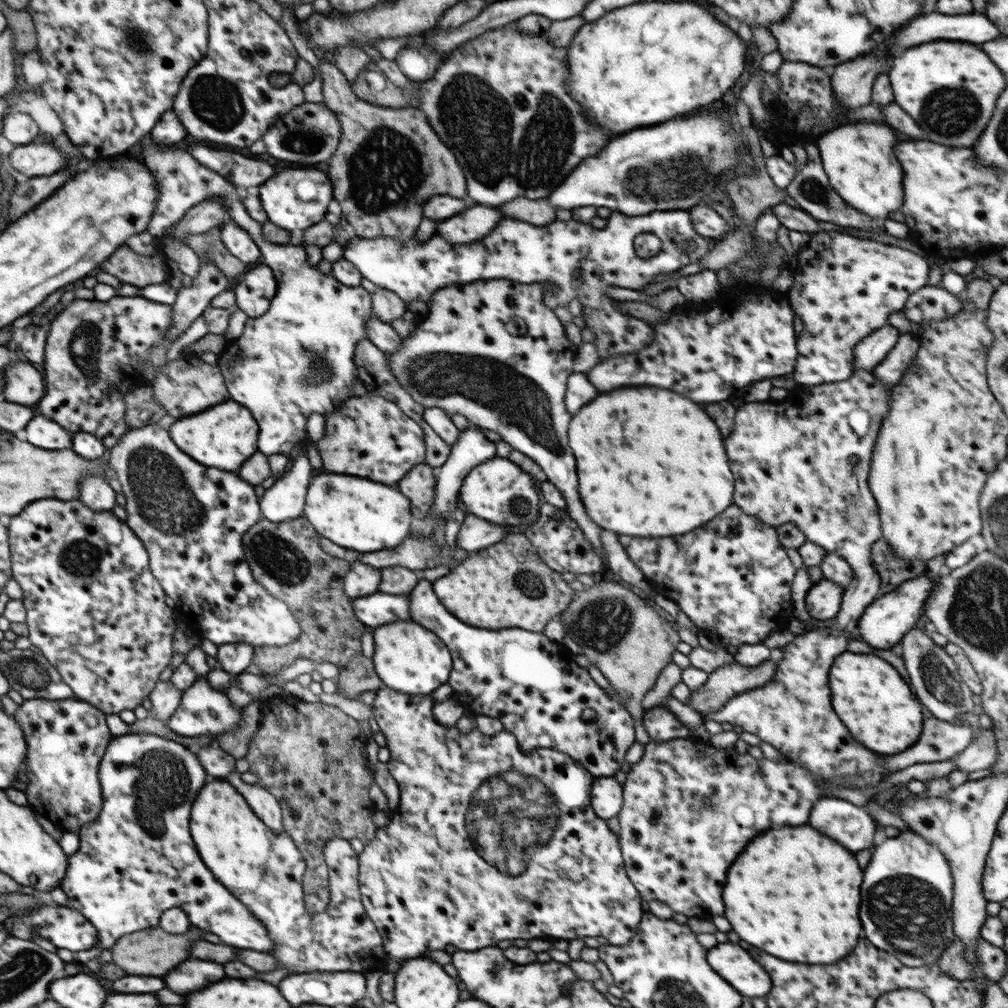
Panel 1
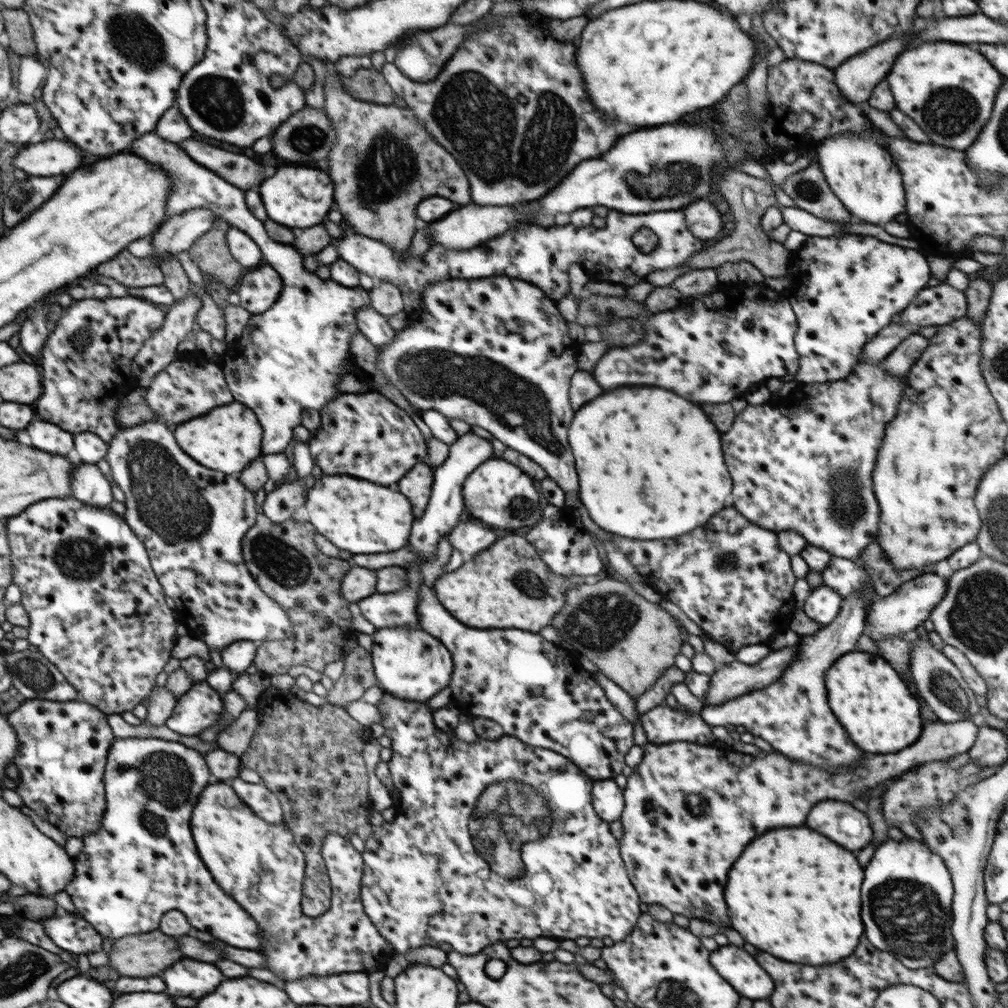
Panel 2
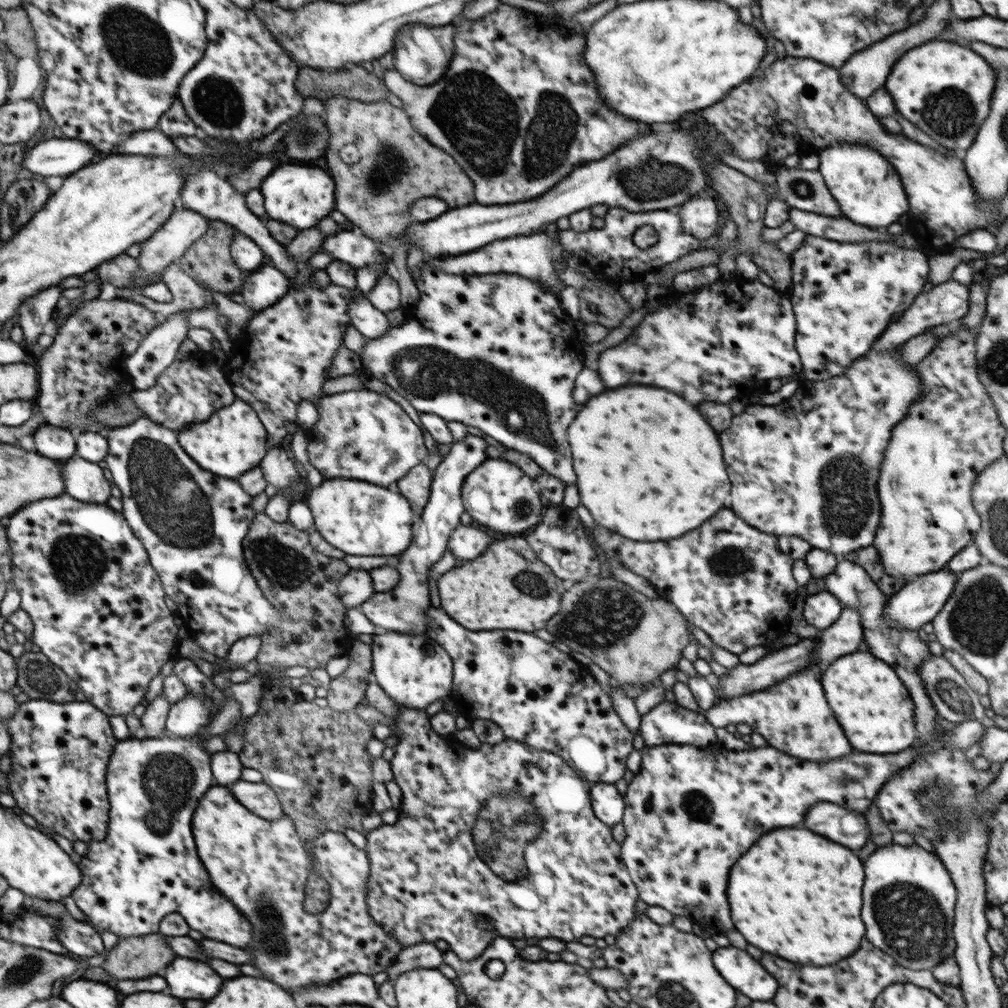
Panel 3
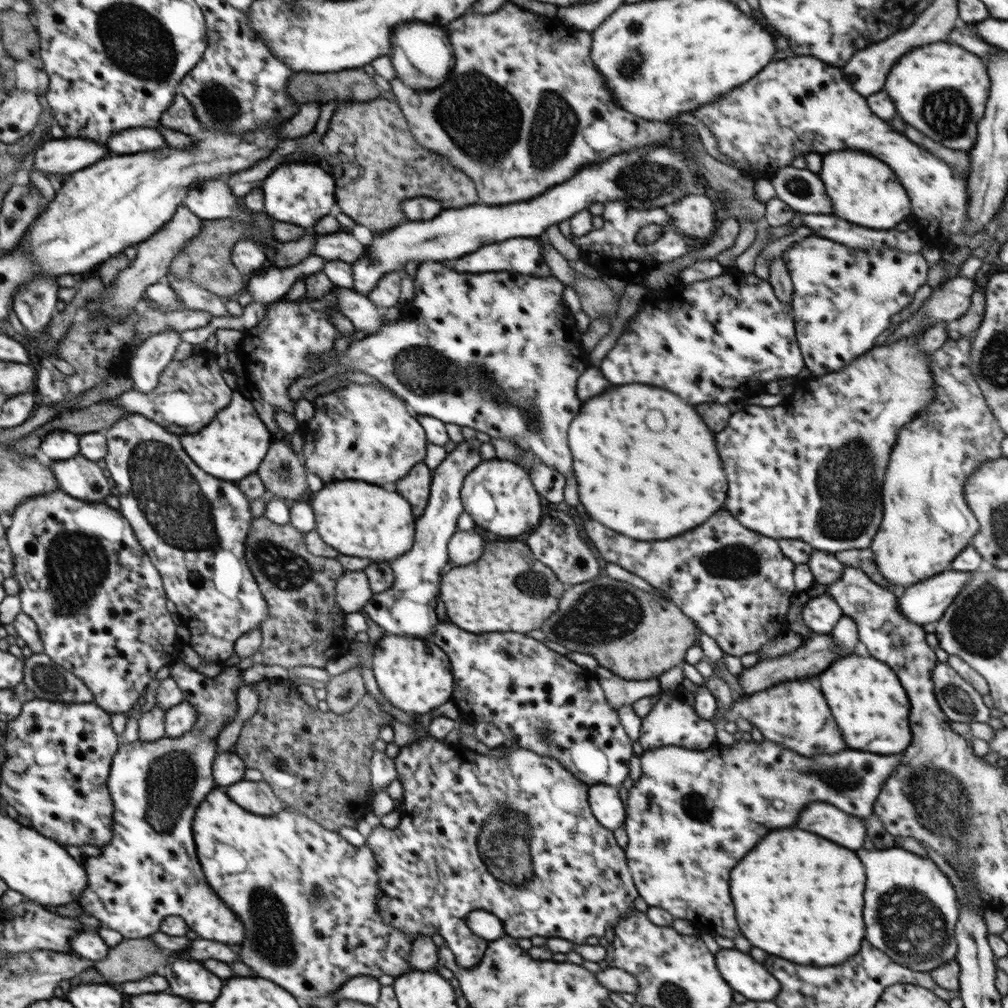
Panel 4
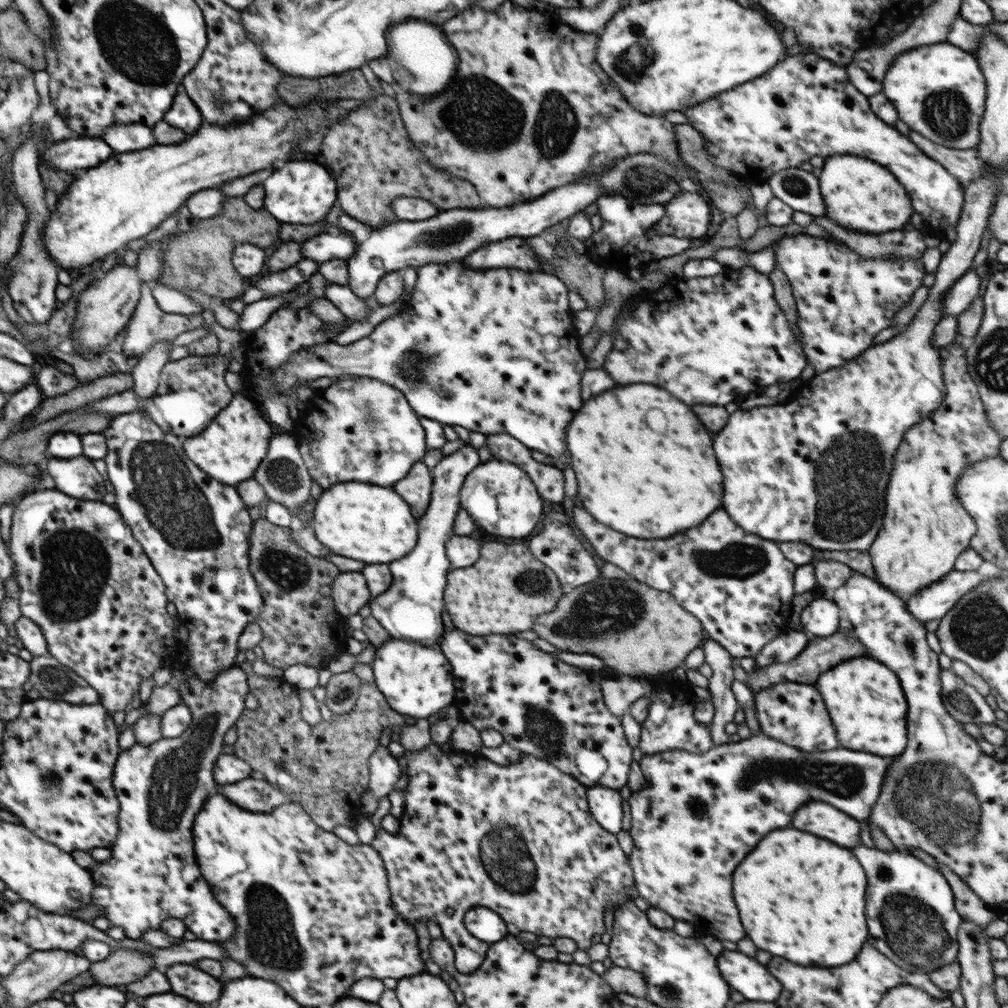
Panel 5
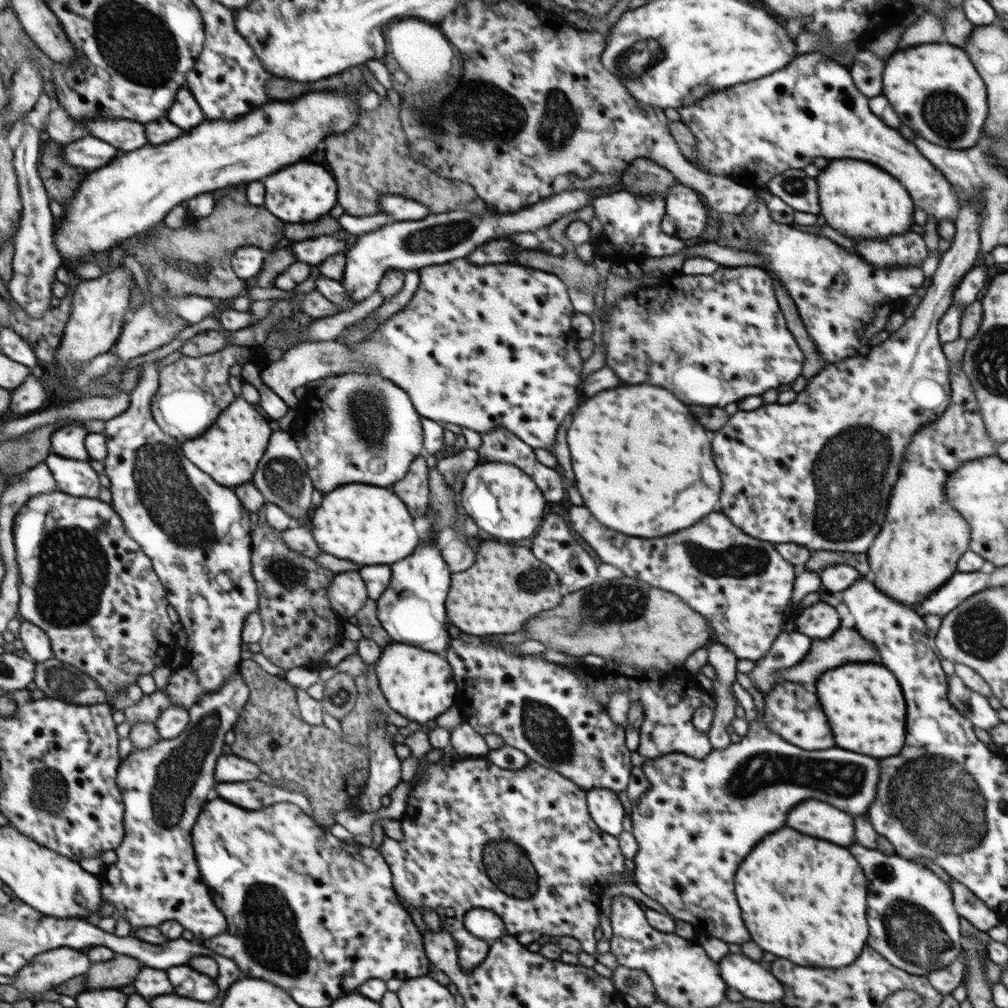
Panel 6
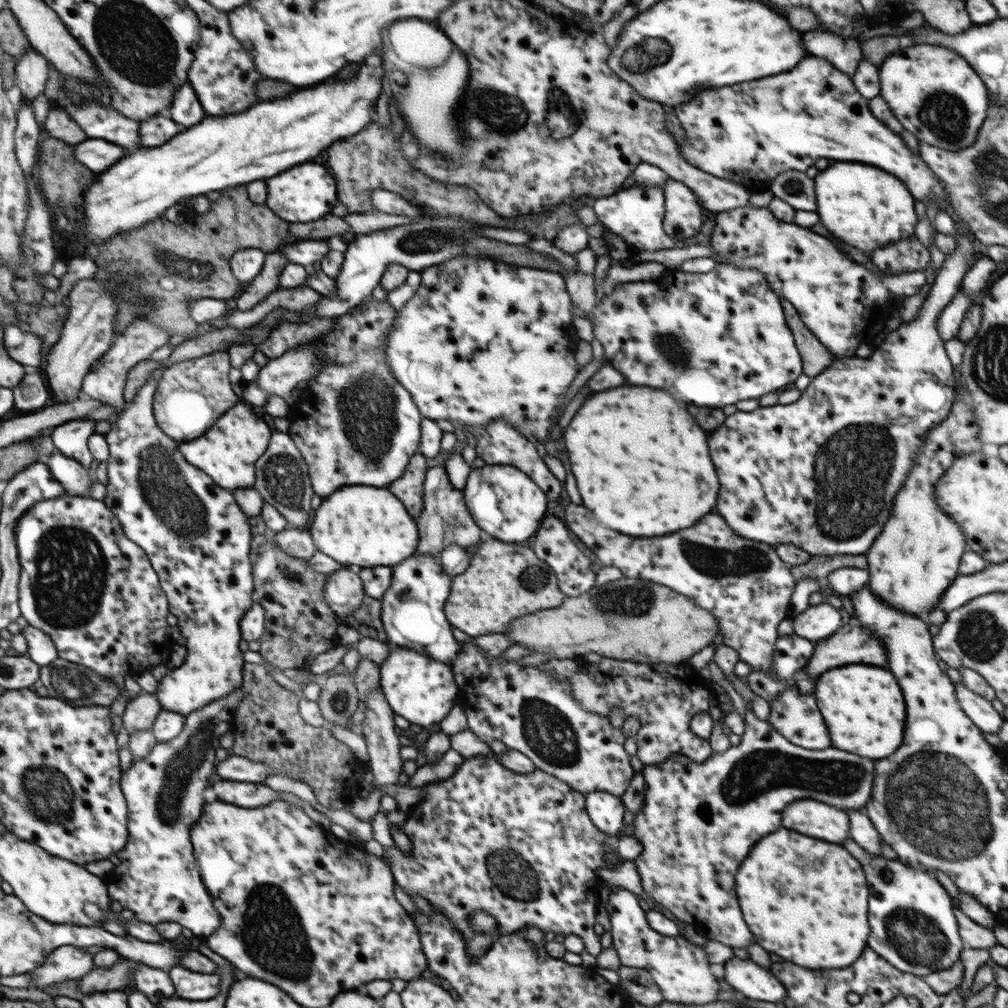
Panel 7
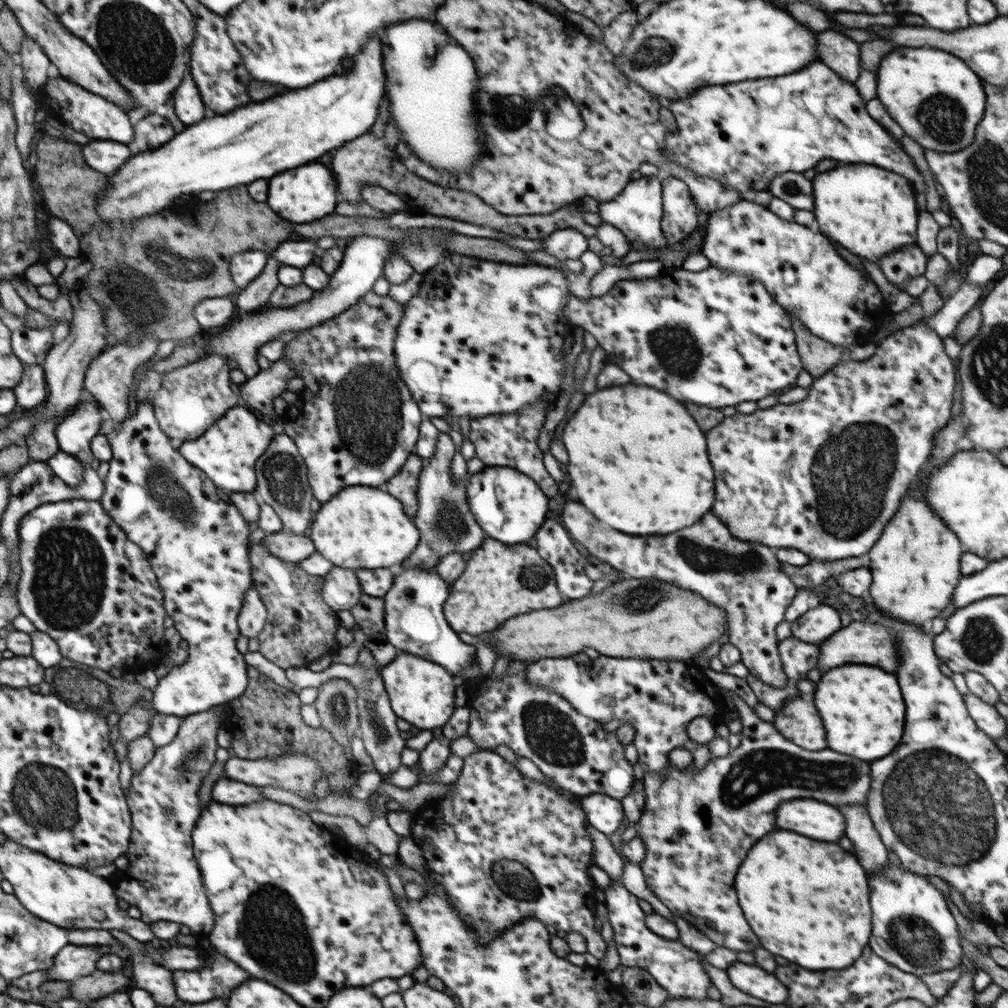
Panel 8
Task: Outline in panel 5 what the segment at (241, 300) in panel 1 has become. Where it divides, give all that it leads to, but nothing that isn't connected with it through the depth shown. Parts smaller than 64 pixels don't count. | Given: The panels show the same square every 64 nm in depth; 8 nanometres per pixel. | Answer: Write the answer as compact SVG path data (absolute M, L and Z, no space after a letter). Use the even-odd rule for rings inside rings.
M302 259L295 266L284 271L270 273L256 282L254 287L258 287L268 294L268 297L274 297L280 293L288 293L294 288L308 282L310 277L320 270L318 262Z

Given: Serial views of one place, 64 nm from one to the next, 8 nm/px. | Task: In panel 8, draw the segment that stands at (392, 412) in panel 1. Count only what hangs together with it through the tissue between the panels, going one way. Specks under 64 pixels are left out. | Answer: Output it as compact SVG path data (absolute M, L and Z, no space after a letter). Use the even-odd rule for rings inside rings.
M370 289L360 301L338 316L300 331L284 346L281 358L293 362L293 369L305 386L280 419L284 422L284 432L294 439L304 459L313 496L321 504L346 486L382 488L397 475L406 459L415 454L419 424L424 415L401 379L394 355L397 328L404 313L404 306L390 295L380 296Z

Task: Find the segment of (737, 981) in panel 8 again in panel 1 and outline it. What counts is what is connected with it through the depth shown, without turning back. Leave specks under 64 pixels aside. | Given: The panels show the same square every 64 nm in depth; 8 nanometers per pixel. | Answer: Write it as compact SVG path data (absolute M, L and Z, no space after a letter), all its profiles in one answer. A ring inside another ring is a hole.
M718 944L707 950L707 962L728 984L740 990L742 996L764 996L770 992L768 972L738 944Z

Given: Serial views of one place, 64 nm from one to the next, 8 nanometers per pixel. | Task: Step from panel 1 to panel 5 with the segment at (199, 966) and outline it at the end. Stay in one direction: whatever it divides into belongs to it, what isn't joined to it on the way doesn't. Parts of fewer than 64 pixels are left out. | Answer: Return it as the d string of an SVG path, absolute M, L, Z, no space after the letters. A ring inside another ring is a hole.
M174 964L164 974L170 980L174 994L186 996L194 1002L214 1002L222 992L222 984L214 976L190 964Z

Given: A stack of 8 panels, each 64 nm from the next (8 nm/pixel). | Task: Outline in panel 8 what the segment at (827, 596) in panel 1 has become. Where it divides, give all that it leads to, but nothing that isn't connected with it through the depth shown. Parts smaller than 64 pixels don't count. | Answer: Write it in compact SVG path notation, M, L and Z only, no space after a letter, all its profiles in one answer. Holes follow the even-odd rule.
M814 603L810 610L791 622L792 635L798 640L820 644L840 630L840 616L826 604Z

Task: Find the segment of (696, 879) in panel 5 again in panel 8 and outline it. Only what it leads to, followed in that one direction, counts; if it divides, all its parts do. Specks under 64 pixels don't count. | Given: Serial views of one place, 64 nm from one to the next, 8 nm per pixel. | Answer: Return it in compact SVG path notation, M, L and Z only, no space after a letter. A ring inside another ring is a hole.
M732 694L732 702L742 721L741 746L730 750L726 757L711 759L704 768L677 769L669 764L667 774L644 773L645 808L640 821L631 832L638 832L646 847L642 864L647 887L671 912L684 918L717 946L737 952L750 952L760 946L750 930L734 888L740 863L758 840L774 830L774 810L792 798L826 800L828 804L866 804L870 790L870 764L834 750L808 751L784 738L773 724L761 720L742 698Z

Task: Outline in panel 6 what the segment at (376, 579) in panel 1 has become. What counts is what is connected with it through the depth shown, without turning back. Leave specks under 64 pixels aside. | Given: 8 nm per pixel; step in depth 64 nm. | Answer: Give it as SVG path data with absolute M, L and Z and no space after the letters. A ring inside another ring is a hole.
M358 570L335 573L327 595L333 611L345 620L355 616L369 598Z

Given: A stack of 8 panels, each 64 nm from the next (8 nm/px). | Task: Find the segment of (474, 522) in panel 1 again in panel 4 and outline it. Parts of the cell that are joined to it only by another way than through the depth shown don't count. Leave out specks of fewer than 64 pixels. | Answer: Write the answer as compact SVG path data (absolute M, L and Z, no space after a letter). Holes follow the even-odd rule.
M473 529L470 531L458 530L447 544L449 560L456 566L466 566L482 556L484 547L484 539Z

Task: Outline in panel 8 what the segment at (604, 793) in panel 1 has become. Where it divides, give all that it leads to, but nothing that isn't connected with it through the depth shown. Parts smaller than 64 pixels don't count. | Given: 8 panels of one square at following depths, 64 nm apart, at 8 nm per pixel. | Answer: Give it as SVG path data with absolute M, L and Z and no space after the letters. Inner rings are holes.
M604 794L581 797L581 807L588 823L605 835L616 832L625 818L621 801Z

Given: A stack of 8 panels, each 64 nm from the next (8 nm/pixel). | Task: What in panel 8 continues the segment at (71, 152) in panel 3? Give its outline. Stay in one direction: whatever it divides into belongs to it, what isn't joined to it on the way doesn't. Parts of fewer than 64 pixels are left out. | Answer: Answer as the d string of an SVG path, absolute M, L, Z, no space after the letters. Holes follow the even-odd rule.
M92 139L88 144L82 145L82 152L90 168L110 175L114 174L117 168L124 166L135 151L131 145Z

